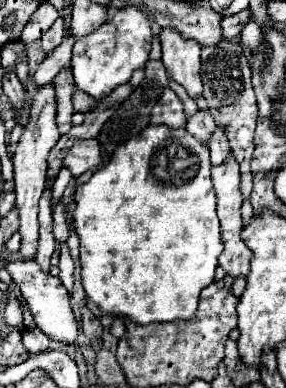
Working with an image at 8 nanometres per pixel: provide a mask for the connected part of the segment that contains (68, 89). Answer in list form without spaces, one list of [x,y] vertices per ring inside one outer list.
[[[71,65],[61,67],[61,71],[53,79],[53,83],[55,83],[55,91],[57,91],[57,127],[59,127],[59,133],[63,135],[73,127],[71,117],[75,113],[75,109],[73,109],[75,81],[73,81],[73,73],[71,73]]]

